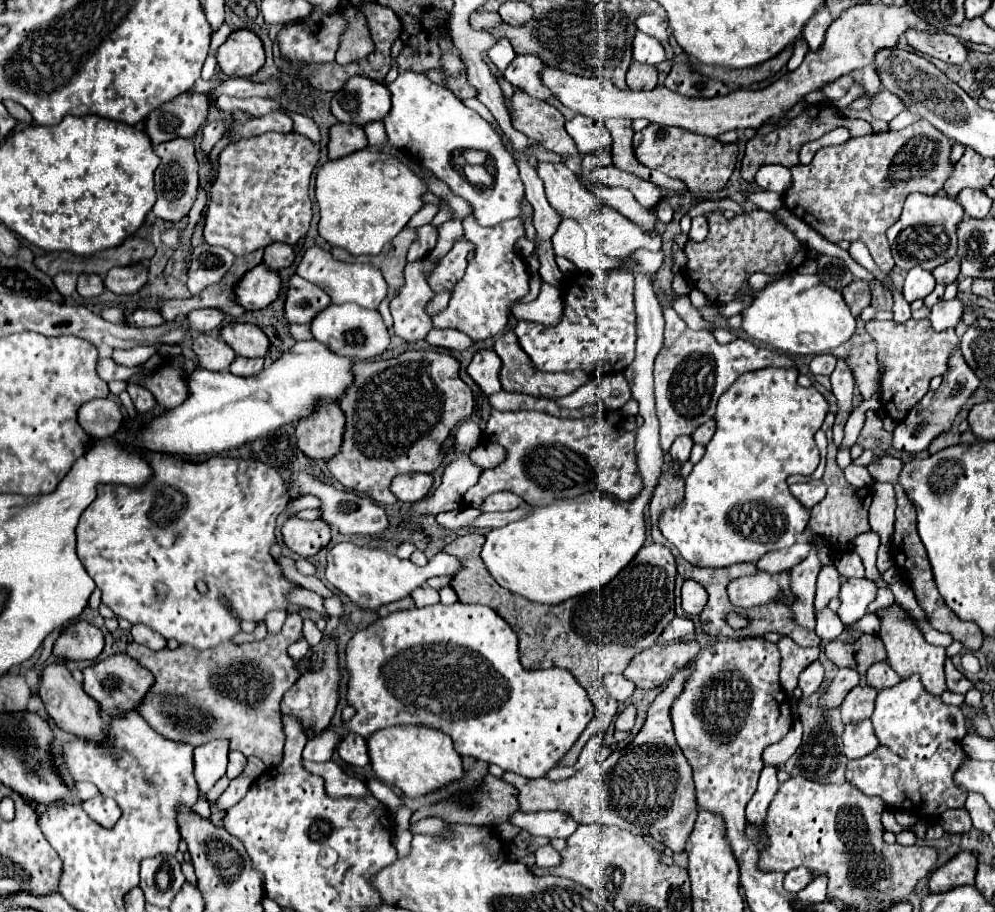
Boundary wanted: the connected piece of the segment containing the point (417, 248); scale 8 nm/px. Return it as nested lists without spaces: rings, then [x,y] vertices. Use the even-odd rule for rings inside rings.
[[[429,224],[417,228],[417,241],[411,245],[407,253],[407,263],[427,257],[435,249],[437,237],[437,229]]]

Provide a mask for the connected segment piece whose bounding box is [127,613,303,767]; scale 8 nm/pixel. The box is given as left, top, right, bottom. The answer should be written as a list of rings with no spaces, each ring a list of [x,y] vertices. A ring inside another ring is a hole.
[[[289,613],[281,633],[267,635],[263,641],[257,643],[221,643],[213,649],[195,649],[191,645],[179,645],[179,649],[161,649],[151,651],[143,645],[131,643],[127,647],[127,655],[135,657],[139,665],[149,669],[155,675],[155,685],[149,689],[143,703],[137,707],[137,711],[145,717],[145,721],[163,737],[169,737],[173,741],[185,741],[191,745],[203,745],[211,741],[213,737],[225,737],[229,739],[229,747],[233,751],[241,751],[245,757],[255,755],[259,757],[267,767],[279,765],[283,757],[283,731],[281,731],[281,711],[279,701],[283,693],[301,677],[295,669],[295,661],[287,655],[287,647],[295,641],[303,639],[303,619],[299,613]]]

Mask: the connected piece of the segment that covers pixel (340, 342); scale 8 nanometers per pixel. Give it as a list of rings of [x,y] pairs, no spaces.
[[[329,305],[311,321],[311,333],[317,341],[325,343],[331,351],[339,355],[347,355],[355,361],[365,361],[381,355],[389,345],[389,331],[379,315],[379,311],[361,309],[359,305]]]

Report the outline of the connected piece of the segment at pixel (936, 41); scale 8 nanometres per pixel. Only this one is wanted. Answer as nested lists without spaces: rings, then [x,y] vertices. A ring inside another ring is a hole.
[[[907,29],[905,39],[909,47],[913,47],[915,51],[925,53],[929,57],[937,57],[945,63],[961,65],[967,57],[967,47],[949,33],[927,33],[927,31]]]

